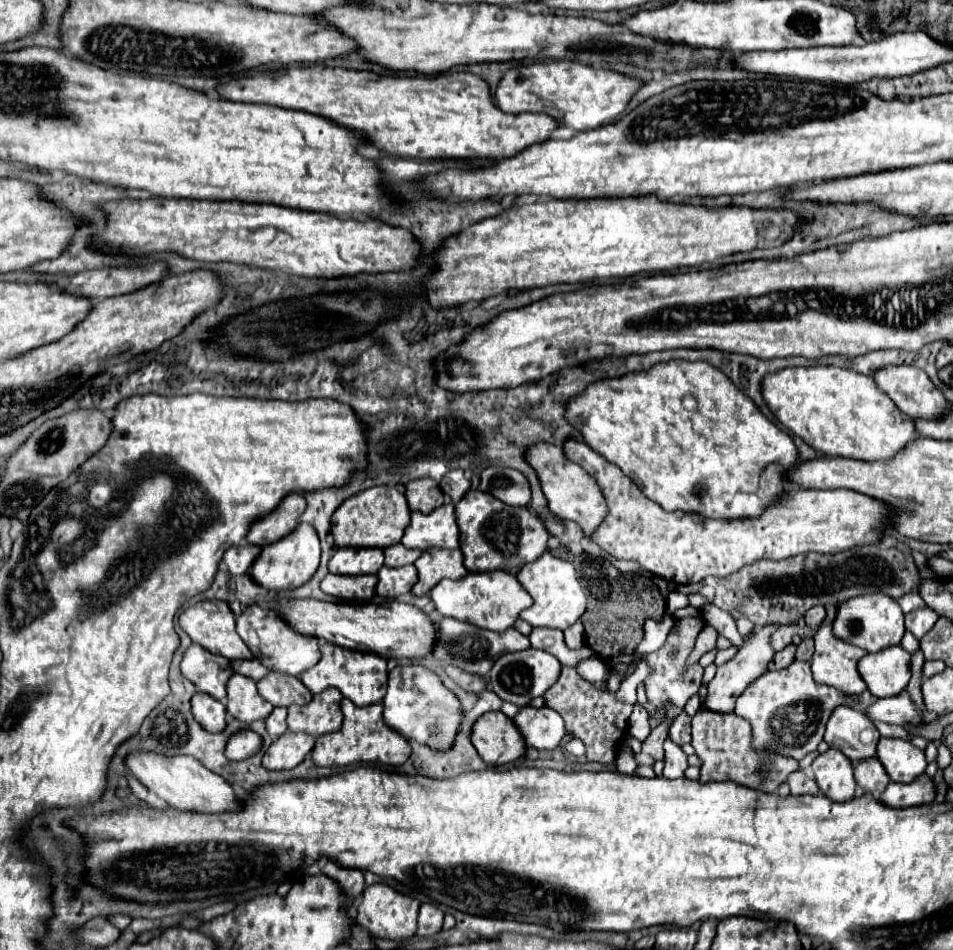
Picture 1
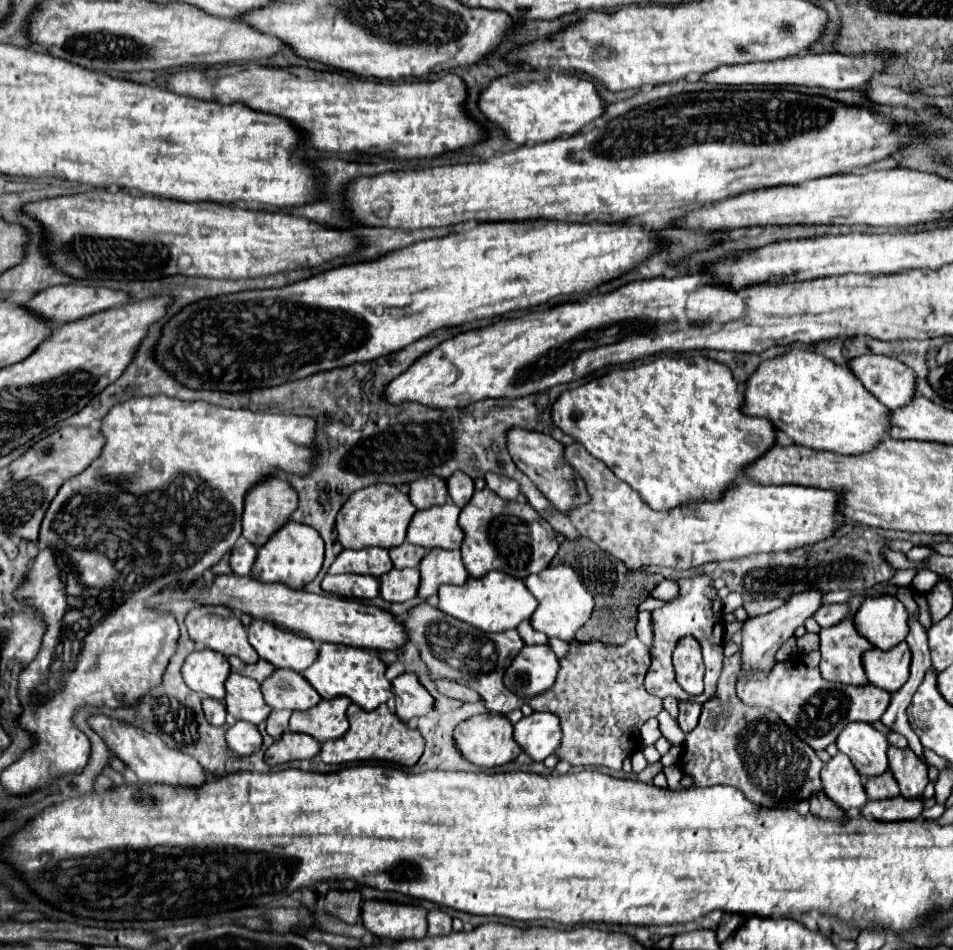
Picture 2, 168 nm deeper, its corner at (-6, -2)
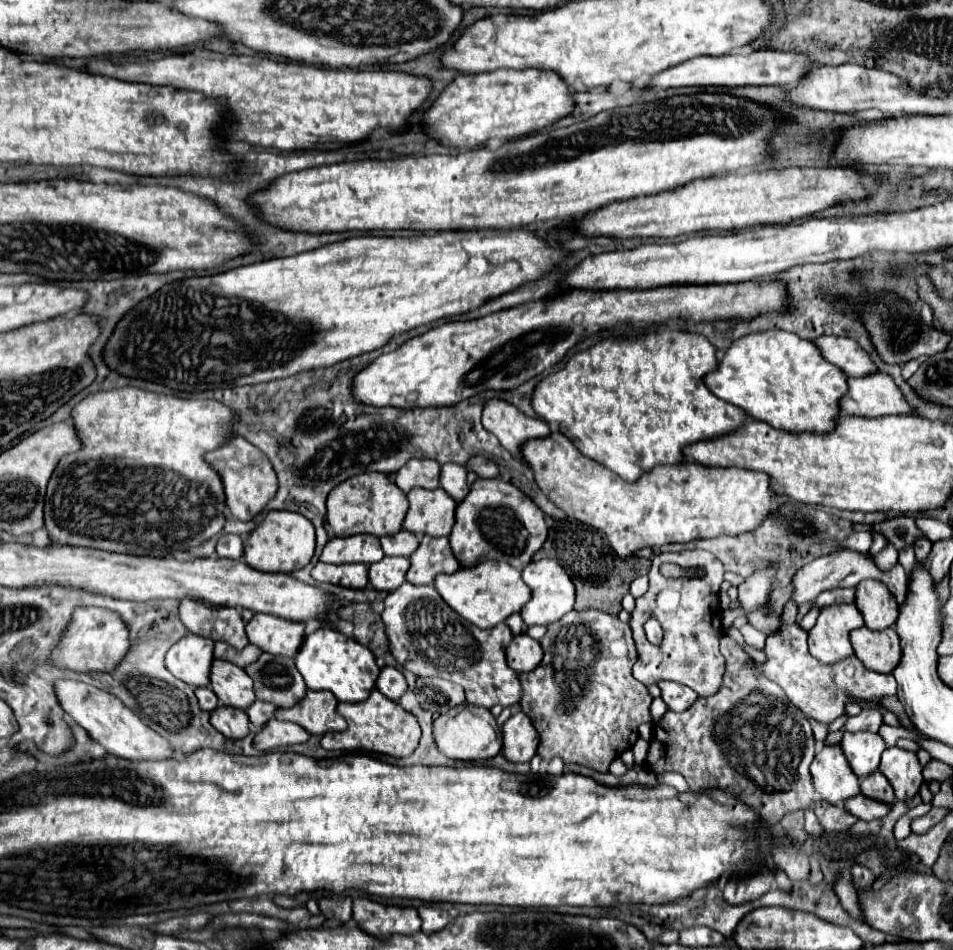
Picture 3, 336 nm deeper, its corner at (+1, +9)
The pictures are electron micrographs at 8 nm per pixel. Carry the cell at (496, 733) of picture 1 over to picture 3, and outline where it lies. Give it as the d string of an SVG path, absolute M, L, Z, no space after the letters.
M467 702L449 708L445 714L441 714L433 724L433 736L439 752L443 752L449 758L455 760L483 760L493 758L501 752L503 742L501 734L497 730L495 718L489 714L489 710L481 706L471 706Z

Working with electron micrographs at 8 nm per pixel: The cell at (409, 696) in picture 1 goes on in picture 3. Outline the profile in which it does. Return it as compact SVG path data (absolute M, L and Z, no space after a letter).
M385 666L385 668L381 668L381 674L377 678L375 688L379 692L383 692L387 698L391 698L393 702L397 702L407 692L409 686L407 686L407 680L399 668Z

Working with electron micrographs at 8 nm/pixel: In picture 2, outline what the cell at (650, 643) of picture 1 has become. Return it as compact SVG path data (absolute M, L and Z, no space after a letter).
M638 637L628 639L624 645L604 645L600 641L590 643L570 641L570 651L564 659L560 659L558 679L552 685L552 689L528 699L532 711L548 711L560 719L562 741L554 753L560 761L568 761L574 767L600 765L618 771L622 769L626 757L642 749L640 727L650 717L656 717L662 711L662 701L658 697L652 697L644 689L644 675L648 671L648 665L650 665L648 647Z

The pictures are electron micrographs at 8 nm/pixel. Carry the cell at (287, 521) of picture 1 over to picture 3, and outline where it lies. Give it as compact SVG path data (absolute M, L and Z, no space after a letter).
M241 436L231 438L227 446L211 452L207 460L221 474L221 480L225 484L225 494L227 494L227 506L231 514L241 522L249 522L251 518L255 518L267 506L267 502L277 494L279 484L271 462L259 448L255 448Z

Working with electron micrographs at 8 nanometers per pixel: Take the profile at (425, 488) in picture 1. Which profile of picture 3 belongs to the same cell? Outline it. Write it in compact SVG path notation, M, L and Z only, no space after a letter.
M413 458L409 460L395 478L395 484L407 494L413 488L425 488L425 490L435 490L439 488L439 472L441 466L433 460L425 458Z

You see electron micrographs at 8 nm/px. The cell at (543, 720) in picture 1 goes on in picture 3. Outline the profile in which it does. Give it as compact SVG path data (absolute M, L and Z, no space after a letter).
M517 710L503 724L503 754L513 762L529 762L535 756L539 744L539 734L531 718Z

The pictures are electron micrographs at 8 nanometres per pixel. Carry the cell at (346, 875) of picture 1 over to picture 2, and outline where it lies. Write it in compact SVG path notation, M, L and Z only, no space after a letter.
M356 889L330 891L326 895L326 913L344 923L356 923L360 919L360 901L362 901L362 895Z

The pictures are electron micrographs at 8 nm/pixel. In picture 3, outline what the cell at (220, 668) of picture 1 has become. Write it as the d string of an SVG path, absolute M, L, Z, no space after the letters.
M187 634L169 648L169 652L165 656L165 666L175 678L179 678L195 688L209 686L209 674L211 674L211 664L213 664L213 646L215 646L215 642L211 638Z

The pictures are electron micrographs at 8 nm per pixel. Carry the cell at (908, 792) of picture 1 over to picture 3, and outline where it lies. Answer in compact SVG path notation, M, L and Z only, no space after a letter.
M857 794L855 798L845 802L845 808L861 820L875 820L875 818L885 818L893 806L873 798L865 798L863 794Z

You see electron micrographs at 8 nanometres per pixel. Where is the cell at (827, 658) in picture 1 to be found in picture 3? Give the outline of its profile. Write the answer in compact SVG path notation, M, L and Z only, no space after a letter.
M855 604L827 606L821 610L817 624L809 630L809 652L821 664L835 664L853 656L849 632L863 626L863 618Z

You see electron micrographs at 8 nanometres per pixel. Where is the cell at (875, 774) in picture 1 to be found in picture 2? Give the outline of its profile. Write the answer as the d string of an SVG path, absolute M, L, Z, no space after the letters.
M886 771L882 775L868 779L866 795L868 795L868 799L892 799L892 797L900 795L900 791L898 791L896 779L892 779L892 773Z

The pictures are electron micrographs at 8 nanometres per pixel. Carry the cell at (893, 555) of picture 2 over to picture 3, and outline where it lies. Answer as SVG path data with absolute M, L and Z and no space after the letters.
M853 532L849 536L849 540L847 540L847 546L853 548L853 550L857 550L857 552L867 554L869 548L871 548L871 542L873 542L871 532Z

